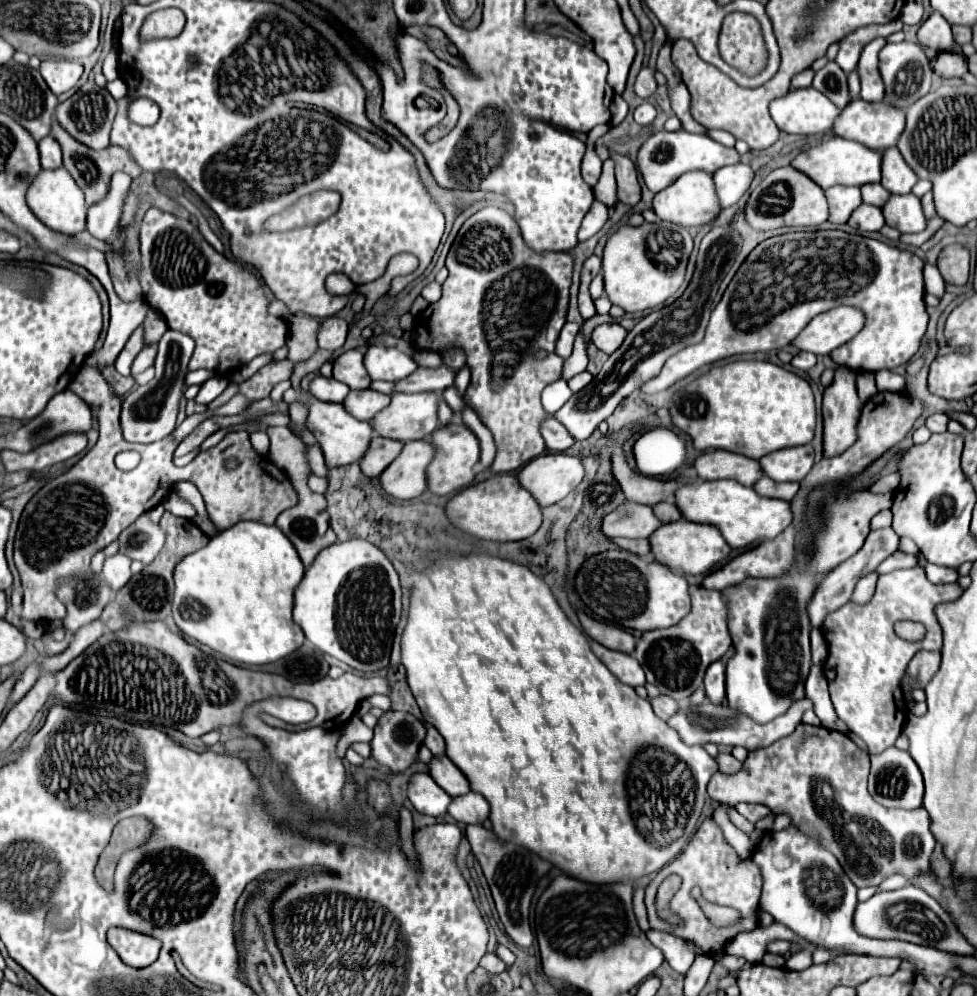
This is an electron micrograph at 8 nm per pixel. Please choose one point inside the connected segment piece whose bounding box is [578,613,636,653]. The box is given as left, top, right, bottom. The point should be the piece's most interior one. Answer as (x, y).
(614, 638)

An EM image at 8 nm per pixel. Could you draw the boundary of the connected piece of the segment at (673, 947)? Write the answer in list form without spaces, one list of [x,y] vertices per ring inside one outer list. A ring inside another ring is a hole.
[[[650,929],[646,935],[648,935],[650,943],[662,951],[664,959],[670,963],[670,967],[676,973],[684,975],[690,969],[690,965],[694,963],[694,955],[692,955],[692,951],[686,949],[686,943],[682,939],[670,935],[670,933],[658,933],[654,929]]]

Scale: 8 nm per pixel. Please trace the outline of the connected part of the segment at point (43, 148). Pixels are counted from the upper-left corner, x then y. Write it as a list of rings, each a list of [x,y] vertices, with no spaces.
[[[50,135],[38,141],[38,149],[40,149],[40,165],[42,169],[56,169],[62,167],[62,151],[58,141],[54,141]]]

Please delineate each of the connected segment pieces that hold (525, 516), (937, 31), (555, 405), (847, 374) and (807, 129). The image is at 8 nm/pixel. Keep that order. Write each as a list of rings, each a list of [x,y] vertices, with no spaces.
[[[496,473],[486,481],[462,489],[446,503],[446,517],[464,533],[500,543],[526,539],[542,525],[542,509],[534,497],[518,485],[518,479],[512,473]]]
[[[932,13],[918,29],[918,43],[936,51],[950,51],[954,45],[952,29],[940,13]]]
[[[558,379],[558,381],[550,383],[550,385],[542,391],[542,405],[544,405],[546,413],[558,411],[558,409],[566,403],[566,399],[568,399],[570,395],[572,395],[572,391],[570,391],[570,387],[566,385],[564,379]]]
[[[844,367],[836,369],[836,377],[832,385],[824,391],[822,401],[822,417],[824,417],[824,457],[836,457],[844,453],[858,439],[858,417],[862,411],[862,403],[856,393],[856,373]]]
[[[804,87],[790,89],[784,97],[774,99],[770,103],[770,115],[780,131],[816,135],[832,129],[840,109],[814,87]]]

